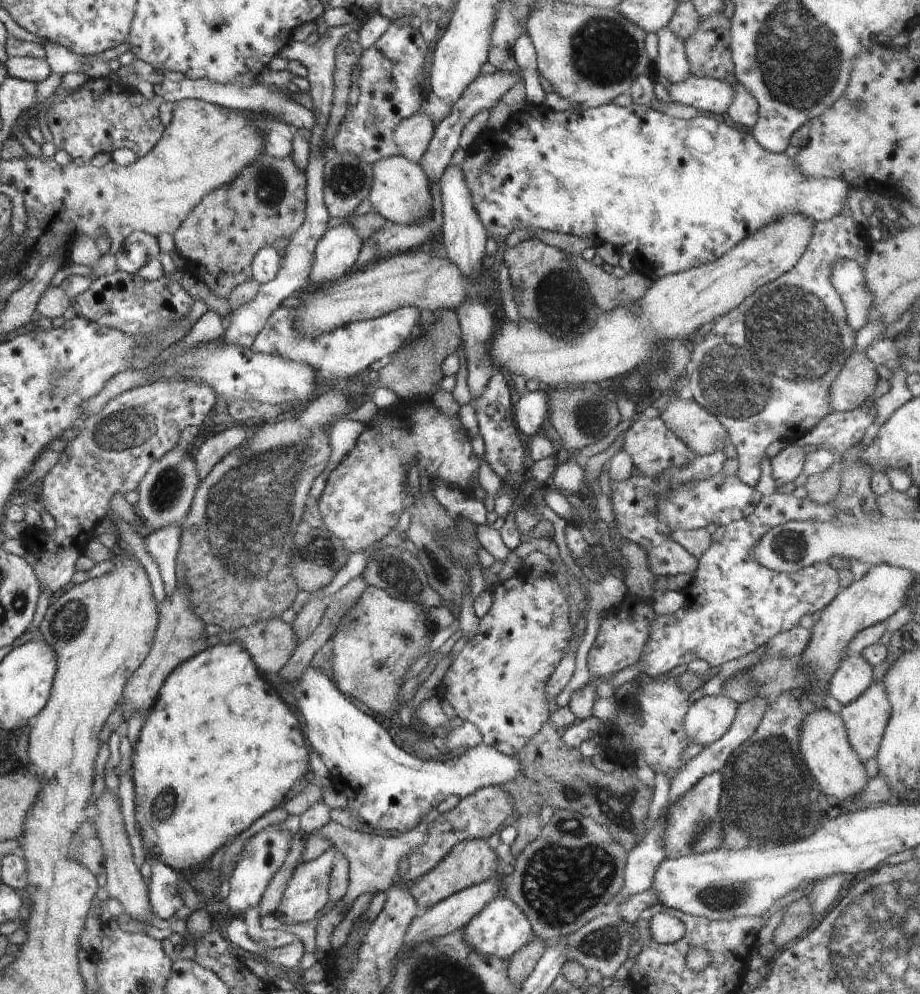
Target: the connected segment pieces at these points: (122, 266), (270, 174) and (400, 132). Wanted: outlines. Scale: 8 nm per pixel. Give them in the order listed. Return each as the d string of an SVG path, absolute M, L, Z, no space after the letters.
M134 231L126 237L123 246L115 254L118 269L127 273L137 273L149 260L158 259L160 252L157 237Z
M266 152L260 154L258 159L249 167L244 168L228 185L224 184L204 196L200 204L197 204L196 208L193 208L184 219L180 228L173 232L175 250L186 261L192 262L194 266L206 268L208 277L202 278L202 280L220 298L227 298L235 286L253 278L253 255L262 246L268 246L268 242L274 242L276 238L290 238L302 226L306 210L307 177L304 170L296 166L292 155L278 160Z
M423 112L399 122L394 131L394 140L400 148L400 154L409 161L419 163L434 134L434 129L435 125L430 116Z

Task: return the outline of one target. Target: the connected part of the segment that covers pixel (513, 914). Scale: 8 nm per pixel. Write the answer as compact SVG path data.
M497 896L469 920L464 927L464 940L472 950L482 956L496 956L500 960L509 960L524 946L532 944L534 934L524 913L506 896Z

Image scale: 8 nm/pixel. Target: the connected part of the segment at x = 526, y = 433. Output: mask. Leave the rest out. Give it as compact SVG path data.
M545 389L526 391L520 396L520 400L514 405L514 414L518 430L525 440L529 440L542 428L548 408L549 397L546 396Z

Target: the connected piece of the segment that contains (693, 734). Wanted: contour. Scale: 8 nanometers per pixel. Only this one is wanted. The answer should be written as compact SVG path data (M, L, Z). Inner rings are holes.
M724 692L718 696L699 696L684 716L686 736L692 738L692 743L702 746L712 744L728 732L738 705L736 700L732 700Z

